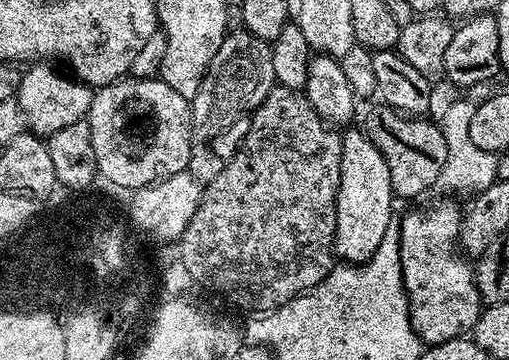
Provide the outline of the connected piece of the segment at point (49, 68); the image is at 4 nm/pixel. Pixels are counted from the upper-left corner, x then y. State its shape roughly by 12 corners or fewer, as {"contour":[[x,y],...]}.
{"contour":[[51,62],[19,77],[26,127],[46,138],[86,120],[90,84]]}

